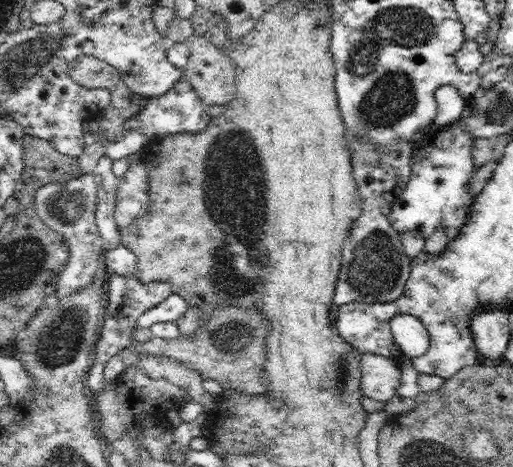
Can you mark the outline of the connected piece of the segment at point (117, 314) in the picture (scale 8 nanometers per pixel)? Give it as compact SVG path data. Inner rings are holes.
M114 275L108 278L106 293L109 296L108 307L104 308L103 327L101 335L94 348L93 360L87 375L88 388L100 392L106 386L104 384L103 370L107 362L116 354L127 347L128 339L132 337L131 330L136 327L137 320L150 308L164 302L173 292L171 284L164 281L152 281L144 283L136 278L136 275Z

